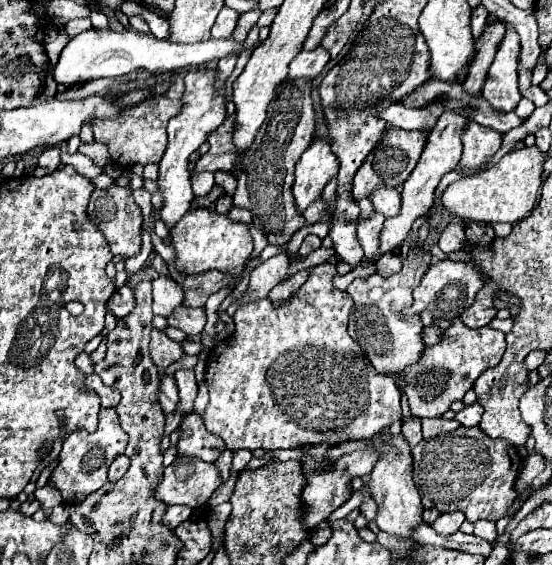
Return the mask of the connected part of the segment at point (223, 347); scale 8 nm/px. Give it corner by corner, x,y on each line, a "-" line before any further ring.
325,262
319,264
311,270
307,282
299,288
297,296
283,302
281,306
273,306
269,298
264,298
245,304
243,308
239,308
233,316
235,322
235,332
219,342
213,352
209,354
207,360
207,372
205,372
205,384
209,386
209,406
205,412
205,428
223,438
225,446
231,450
239,450
239,448
247,448
247,450
255,450
255,448
263,448
263,450
277,450
277,448
299,448
303,444
321,444
327,442
331,446
347,442
347,440
371,440
373,436
385,432
393,422
397,422
401,418
401,392
399,386
395,382
393,376
383,376
379,372
375,372
371,368
371,362
367,360
365,352
359,348
359,344
347,334
347,318
349,318
349,310
353,306
353,300
347,296
347,292
337,290
331,282
331,278
337,274
335,266

